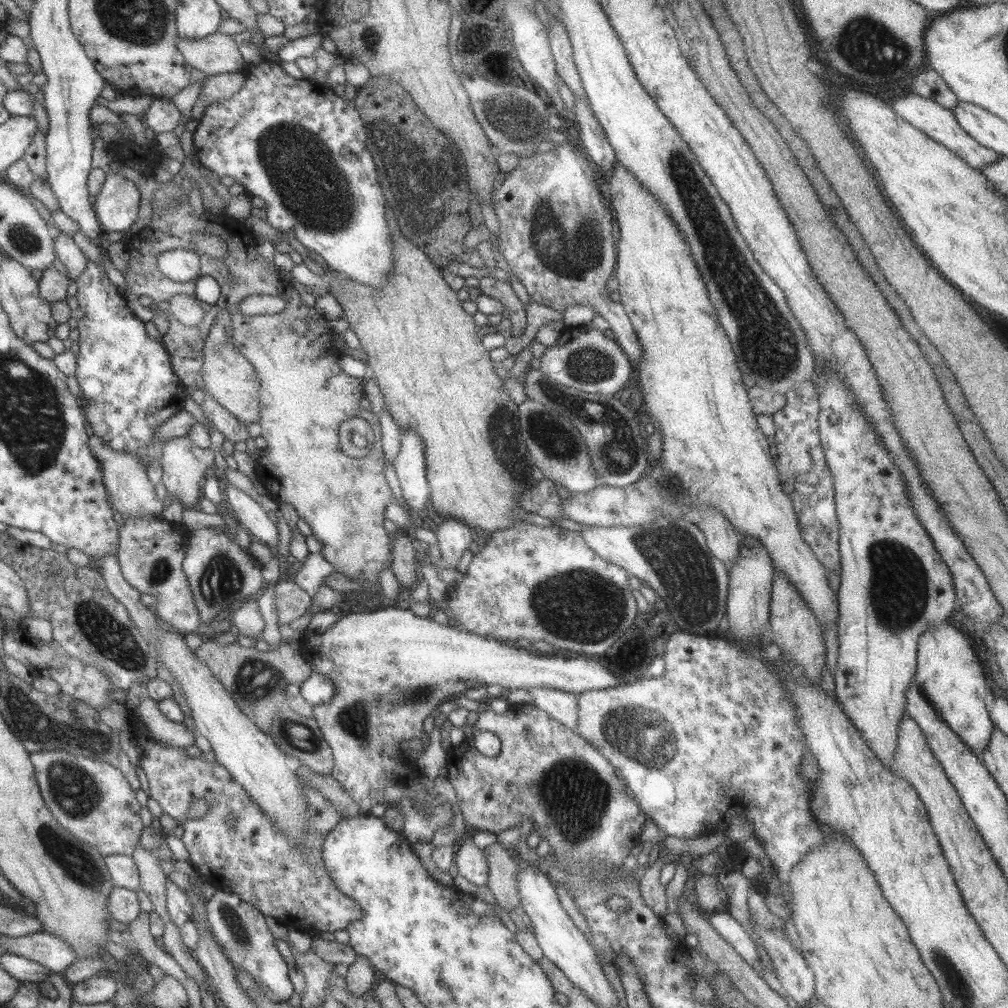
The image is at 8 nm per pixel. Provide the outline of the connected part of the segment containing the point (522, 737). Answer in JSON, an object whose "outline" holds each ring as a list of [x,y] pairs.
{"outline":[[[522,703],[519,705],[510,705],[506,712],[502,714],[495,713],[493,710],[482,708],[478,712],[478,720],[475,722],[474,730],[485,730],[494,732],[501,742],[501,751],[498,756],[484,756],[480,754],[471,740],[465,740],[459,746],[448,746],[449,757],[447,760],[448,774],[447,778],[455,789],[458,798],[458,804],[463,812],[463,818],[466,825],[474,826],[476,830],[488,830],[493,833],[500,833],[508,828],[518,828],[519,823],[530,818],[533,822],[533,828],[537,830],[540,838],[548,840],[549,846],[554,850],[557,861],[571,866],[572,873],[575,873],[584,866],[604,868],[606,870],[623,869],[623,862],[627,856],[631,855],[631,850],[641,844],[640,835],[642,834],[644,822],[648,818],[647,814],[640,808],[633,795],[628,791],[625,780],[620,777],[618,771],[610,764],[607,758],[604,758],[600,751],[592,744],[589,744],[584,738],[581,738],[576,731],[560,724],[560,721],[554,720],[545,710],[538,708],[536,703]]]}

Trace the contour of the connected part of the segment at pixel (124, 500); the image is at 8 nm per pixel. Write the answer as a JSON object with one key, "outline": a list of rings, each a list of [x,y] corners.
{"outline":[[[96,435],[90,437],[88,443],[94,459],[100,463],[104,489],[106,489],[107,502],[110,507],[118,510],[123,519],[160,516],[168,502],[162,502],[158,499],[155,486],[148,479],[147,468],[140,463],[140,457],[128,453],[118,453],[106,447],[106,442]]]}

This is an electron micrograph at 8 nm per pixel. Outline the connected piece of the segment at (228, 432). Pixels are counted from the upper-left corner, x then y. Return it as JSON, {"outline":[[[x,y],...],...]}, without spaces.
{"outline":[[[205,395],[202,410],[205,416],[215,425],[215,428],[222,432],[228,440],[236,443],[250,439],[248,424],[240,422],[229,410],[226,410],[216,399],[213,399],[212,396]]]}

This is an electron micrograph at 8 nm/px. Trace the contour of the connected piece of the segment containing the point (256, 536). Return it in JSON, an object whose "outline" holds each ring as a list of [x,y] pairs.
{"outline":[[[223,482],[222,493],[228,497],[234,513],[244,528],[254,540],[267,545],[277,556],[278,545],[280,544],[279,532],[276,524],[272,522],[270,514],[254,500],[238,488]]]}

